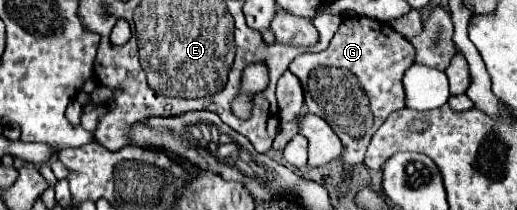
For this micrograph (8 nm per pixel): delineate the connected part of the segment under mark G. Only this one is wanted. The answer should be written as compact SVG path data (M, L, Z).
M343 17L343 23L339 25L337 33L333 35L333 39L331 39L331 43L329 43L329 49L325 49L325 51L321 51L321 53L303 53L303 55L299 55L297 59L293 59L293 61L291 61L289 69L291 69L291 71L301 79L301 85L303 85L303 91L305 91L305 103L307 103L309 113L313 113L313 115L317 115L317 117L323 117L323 119L331 125L331 129L339 135L339 139L343 141L343 145L345 145L343 163L345 163L345 167L347 167L347 169L351 169L353 165L357 165L357 163L361 163L361 161L363 161L363 155L365 155L365 151L367 151L369 139L371 139L371 135L373 135L373 133L383 125L383 121L385 121L393 111L399 111L399 109L403 109L403 107L405 107L405 95L403 95L401 75L403 75L403 73L405 73L405 69L409 69L413 63L415 63L415 47L413 47L413 45L411 45L403 35L399 35L399 33L397 33L397 31L393 31L389 25L385 25L383 21L369 19L369 17Z

